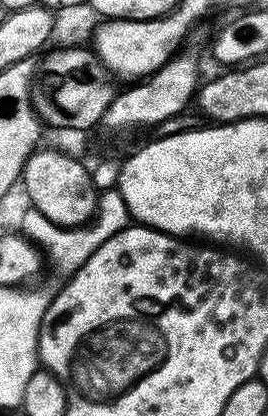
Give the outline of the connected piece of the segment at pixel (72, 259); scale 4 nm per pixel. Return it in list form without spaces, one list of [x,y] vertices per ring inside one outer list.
[[[116,188],[102,192],[98,198],[98,205],[92,221],[76,228],[64,228],[45,218],[38,210],[25,207],[20,218],[19,229],[26,238],[36,243],[44,252],[46,250],[49,260],[56,266],[67,268],[67,273],[72,274],[92,256],[96,249],[108,240],[113,234],[129,227],[131,216],[127,206]]]

